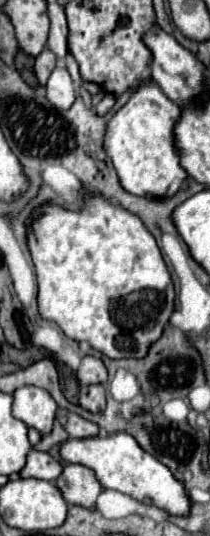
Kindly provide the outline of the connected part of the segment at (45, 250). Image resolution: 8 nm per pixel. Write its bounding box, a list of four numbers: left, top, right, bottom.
[26,185,174,357]

